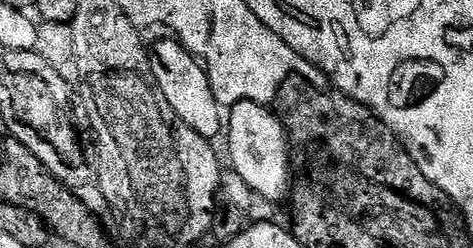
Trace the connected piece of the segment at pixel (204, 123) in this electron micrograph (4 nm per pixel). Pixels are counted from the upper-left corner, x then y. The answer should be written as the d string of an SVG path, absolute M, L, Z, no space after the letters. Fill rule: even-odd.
M165 38L169 39L161 39L157 43L157 55L155 51L153 65L155 81L159 85L159 89L163 89L163 97L167 97L167 105L171 105L171 109L175 109L175 113L180 119L187 125L191 125L191 129L195 129L195 133L199 133L204 139L216 140L216 135L220 131L222 134L223 131L223 111L213 96L213 86L209 83L209 74L205 72L205 68L199 62L197 56L191 54L185 46L177 42L176 38Z

